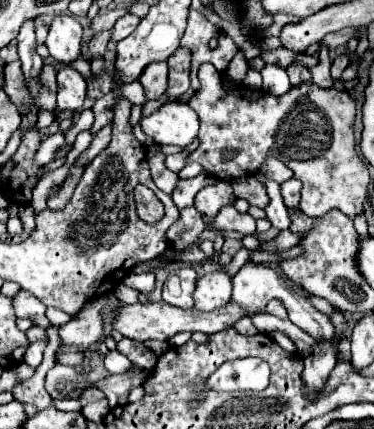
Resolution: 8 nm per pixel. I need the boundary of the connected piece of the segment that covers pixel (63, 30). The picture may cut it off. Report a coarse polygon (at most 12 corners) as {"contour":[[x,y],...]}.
{"contour":[[72,16],[50,24],[46,46],[58,64],[82,58],[84,28]]}

